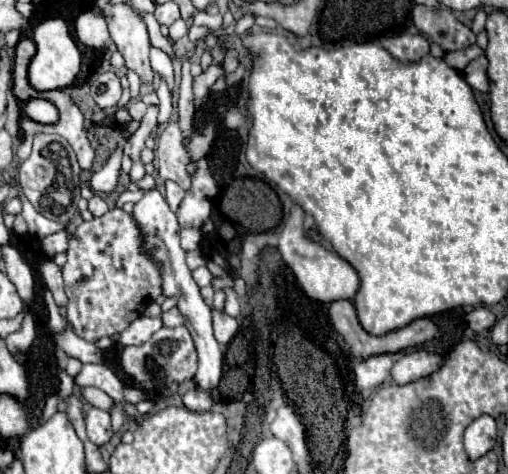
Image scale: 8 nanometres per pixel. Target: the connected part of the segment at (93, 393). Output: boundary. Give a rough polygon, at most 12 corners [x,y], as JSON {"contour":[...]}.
{"contour":[[83,388],[81,394],[91,406],[111,412],[113,402],[99,388]]}

